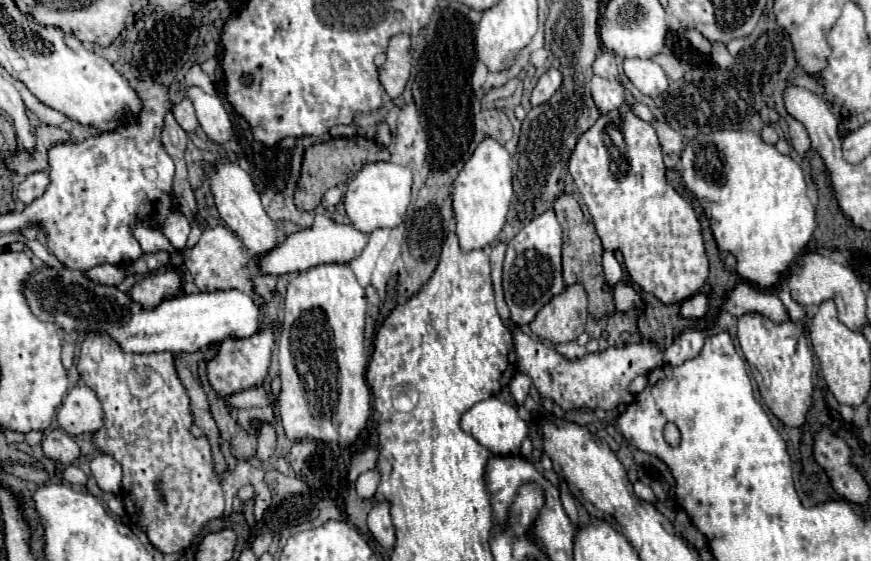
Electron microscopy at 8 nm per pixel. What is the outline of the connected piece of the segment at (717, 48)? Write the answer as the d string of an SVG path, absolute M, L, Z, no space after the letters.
M712 44L712 60L720 66L720 68L732 68L734 58L730 56L730 52L726 50L724 44Z

